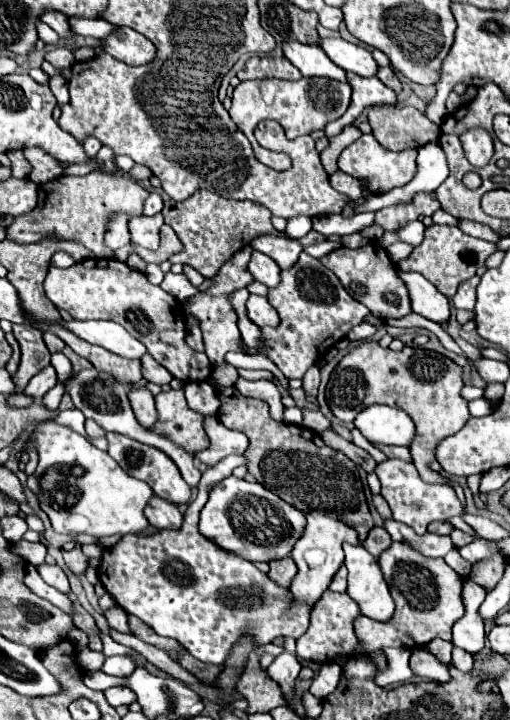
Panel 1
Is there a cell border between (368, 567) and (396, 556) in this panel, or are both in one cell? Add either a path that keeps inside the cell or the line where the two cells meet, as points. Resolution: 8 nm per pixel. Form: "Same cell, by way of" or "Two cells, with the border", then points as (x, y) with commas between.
Two cells, with the border (361, 617), (386, 623), (395, 612), (395, 602), (392, 598), (390, 587), (384, 578), (378, 558)

